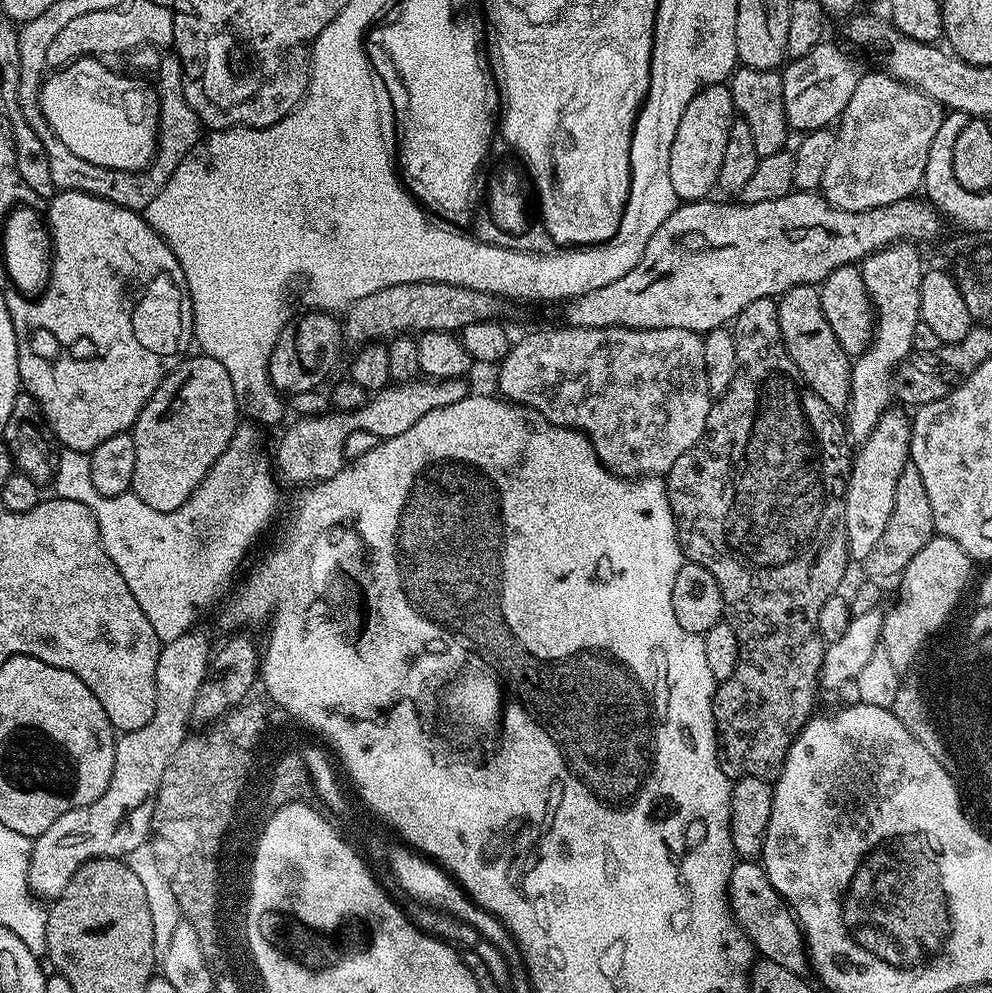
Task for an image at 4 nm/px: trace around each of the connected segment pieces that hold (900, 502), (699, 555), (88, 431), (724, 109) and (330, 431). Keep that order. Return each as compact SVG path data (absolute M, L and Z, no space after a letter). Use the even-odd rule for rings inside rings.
M912 463L902 470L898 478L898 491L894 494L894 514L890 514L890 522L886 522L886 530L882 530L882 538L878 538L878 546L862 562L864 576L881 578L880 576L899 577L906 566L910 566L910 558L930 542L936 532L934 514L930 510L930 497L926 495L926 486L922 486L922 474Z
M773 297L758 298L758 302L750 302L750 306L746 306L746 310L742 310L736 316L732 328L734 346L738 350L738 366L734 370L734 382L730 382L728 392L719 396L713 403L700 441L686 454L682 454L682 458L678 458L678 462L674 462L674 466L670 466L670 470L666 473L666 491L670 510L674 514L680 550L684 553L687 563L702 566L710 570L710 574L714 574L722 590L726 622L734 630L740 647L740 657L734 674L717 683L716 693L712 699L712 717L716 723L720 769L722 774L726 774L733 782L742 778L775 781L786 762L786 754L790 746L812 719L814 715L812 707L816 704L816 688L821 687L820 671L826 647L826 641L821 636L818 626L818 610L822 610L822 602L826 602L826 598L837 595L841 591L840 583L848 572L848 564L850 565L844 505L844 495L848 489L848 478L854 459L853 449L848 449L850 437L841 413L826 402L822 402L822 398L818 398L818 394L814 394L814 390L805 384L798 366L794 366L782 342L782 330L778 326L776 306L777 301Z
M71 190L57 191L47 201L46 221L51 233L51 272L48 286L43 295L35 300L17 290L8 290L2 298L10 310L10 318L14 322L14 334L18 346L18 370L23 391L29 392L40 403L44 418L52 430L52 435L64 448L89 453L98 446L98 442L106 442L106 438L114 438L114 434L129 431L135 424L138 414L146 406L146 402L158 390L158 386L180 364L182 357L189 351L193 343L192 335L192 299L188 296L188 287L182 274L182 266L178 266L178 258L174 258L174 250L166 246L164 241L135 208L123 208L101 196L91 196L89 192Z
M711 84L690 98L690 106L686 106L670 146L670 183L674 185L677 201L691 202L713 195L718 170L722 170L722 154L726 154L726 138L736 115L732 89L724 84Z
M417 378L403 382L389 383L381 392L369 395L368 401L353 412L338 412L327 410L321 416L304 416L296 420L284 432L280 445L276 448L274 468L281 477L285 476L292 484L311 486L317 482L327 482L331 476L340 473L346 463L344 457L344 443L356 431L369 432L372 438L389 440L398 434L403 434L422 418L422 414L430 414L430 410L442 406L454 406L454 402L462 402L470 394L469 381L433 380L431 378Z

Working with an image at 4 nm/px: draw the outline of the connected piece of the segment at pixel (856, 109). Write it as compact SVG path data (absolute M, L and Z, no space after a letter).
M883 70L877 72L868 72L859 77L854 86L854 94L850 94L850 102L846 102L846 110L840 116L838 127L835 129L836 141L834 142L834 150L830 162L826 166L826 174L822 174L822 182L820 188L825 200L832 203L835 208L842 210L850 210L851 212L861 212L862 210L870 210L878 206L886 206L890 202L898 202L915 197L921 191L924 183L924 175L926 174L926 158L930 146L934 142L934 134L938 134L938 130L942 126L946 115L946 109L943 104L938 103L934 98L928 96L922 90L918 90L914 86L904 84L901 80L896 80L892 75Z

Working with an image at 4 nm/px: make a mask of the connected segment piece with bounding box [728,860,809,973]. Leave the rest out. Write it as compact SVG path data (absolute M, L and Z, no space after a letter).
M740 860L732 865L728 883L728 906L740 929L747 934L753 949L763 959L778 962L778 966L786 966L786 970L791 972L803 973L809 967L804 932L788 903L780 897L778 890L774 890L763 863Z

